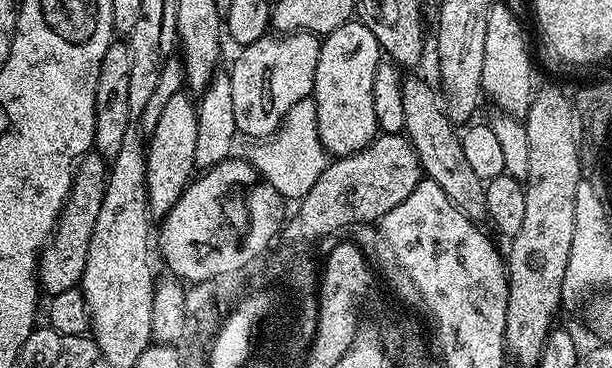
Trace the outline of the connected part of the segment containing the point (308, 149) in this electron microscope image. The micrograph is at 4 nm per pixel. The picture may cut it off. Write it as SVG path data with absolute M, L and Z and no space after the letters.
M311 97L301 99L301 103L293 103L293 107L284 113L279 128L252 145L255 146L251 149L250 168L255 168L263 176L260 178L277 189L284 199L302 199L320 179L329 162L329 154L317 135L317 107Z

